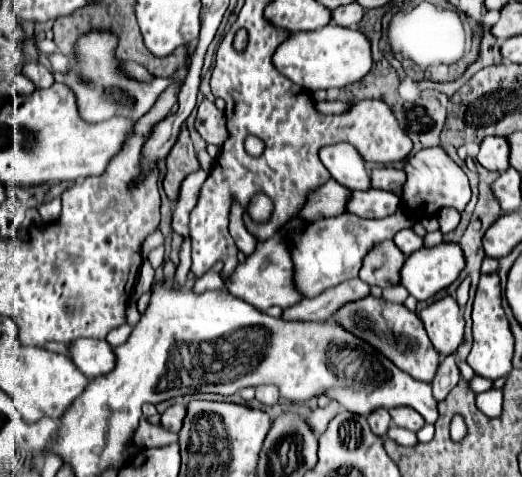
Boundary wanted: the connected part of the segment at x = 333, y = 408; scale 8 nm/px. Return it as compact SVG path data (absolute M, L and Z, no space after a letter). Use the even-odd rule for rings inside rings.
M330 403L328 407L324 407L324 409L314 409L312 413L308 413L304 419L306 419L306 423L310 425L310 429L316 433L316 435L322 435L324 431L326 431L326 425L330 423L330 419L336 415L340 411L340 405L338 403Z

